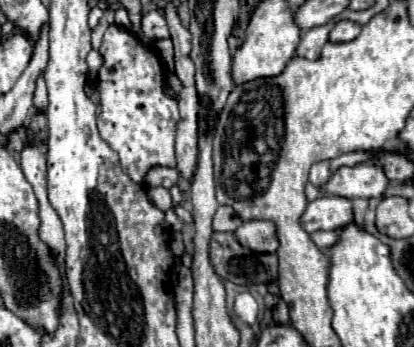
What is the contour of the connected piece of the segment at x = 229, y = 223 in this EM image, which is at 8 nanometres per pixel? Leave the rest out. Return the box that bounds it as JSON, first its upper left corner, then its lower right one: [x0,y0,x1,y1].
[214,206,238,232]

